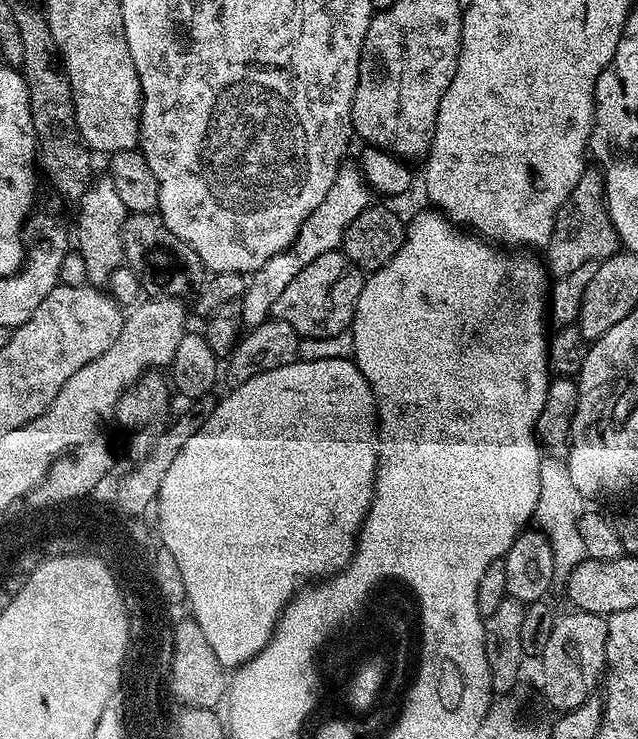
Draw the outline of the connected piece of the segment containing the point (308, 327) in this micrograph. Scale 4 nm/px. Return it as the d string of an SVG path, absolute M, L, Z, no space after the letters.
M343 251L322 254L322 258L314 258L314 262L310 262L310 266L306 266L306 270L302 270L302 274L298 274L298 278L294 278L286 290L282 290L278 302L274 302L272 307L272 316L282 322L290 322L290 326L294 326L301 338L330 338L334 334L342 334L351 329L358 306L358 294L362 294L365 279L362 269L347 260Z

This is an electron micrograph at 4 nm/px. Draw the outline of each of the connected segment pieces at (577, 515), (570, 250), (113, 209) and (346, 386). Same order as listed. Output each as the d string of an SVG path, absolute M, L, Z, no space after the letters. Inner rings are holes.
M548 454L540 461L540 489L534 524L544 533L554 550L554 570L557 581L567 581L572 571L586 559L586 546L582 543L580 519L586 510L586 498L578 494L574 481L570 478L567 459L556 454Z
M585 167L578 186L558 210L554 230L546 249L546 268L553 277L563 278L586 266L588 262L602 261L621 251L620 236L608 213L608 199L604 196L604 173L599 167Z
M100 174L78 201L80 213L76 216L76 232L74 228L74 248L80 252L86 262L87 283L92 286L107 285L110 274L121 267L124 260L124 243L122 229L124 219L130 215L126 206L122 206L122 198L118 198L118 190L114 190L114 182L107 174Z
M318 358L317 360L295 360L290 366L278 366L278 370L266 370L266 374L254 374L246 382L235 385L229 396L220 396L216 409L209 420L197 430L170 465L162 478L158 493L160 502L160 532L158 539L167 544L182 570L182 582L186 586L187 607L192 607L191 619L206 634L214 658L226 670L235 670L254 658L268 644L276 623L284 613L288 601L297 595L298 589L313 578L324 578L345 568L356 552L356 541L360 534L376 485L378 466L378 421L376 399L355 360L351 358Z

